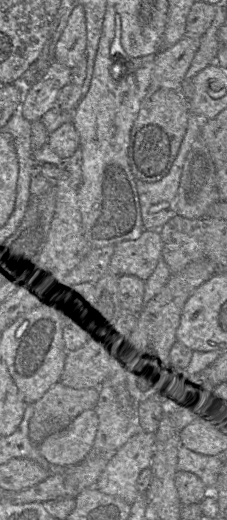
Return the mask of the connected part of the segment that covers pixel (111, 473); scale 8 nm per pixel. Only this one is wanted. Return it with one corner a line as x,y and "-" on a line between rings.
141,431
133,435
108,457
94,487
132,504
140,495
136,488
138,475
150,468
155,444
156,433

